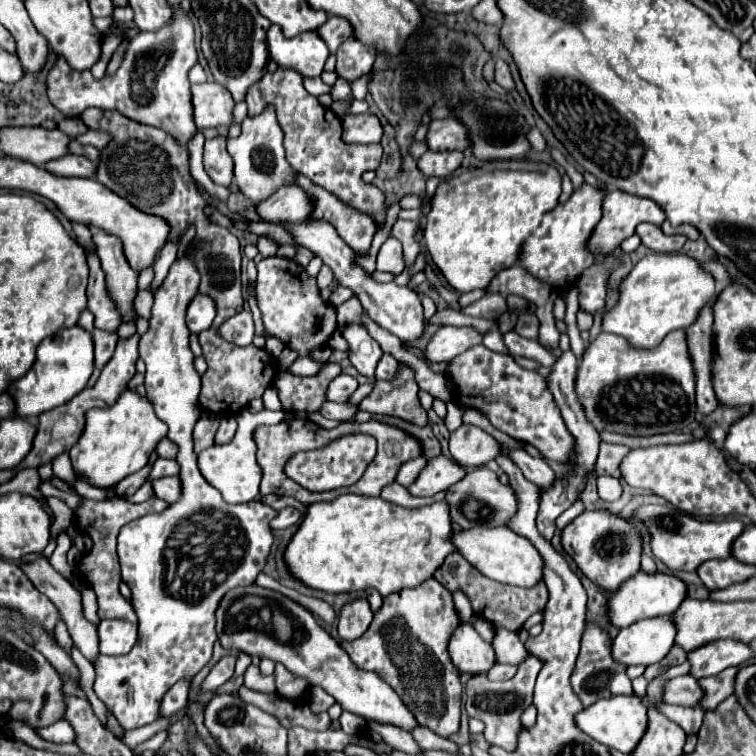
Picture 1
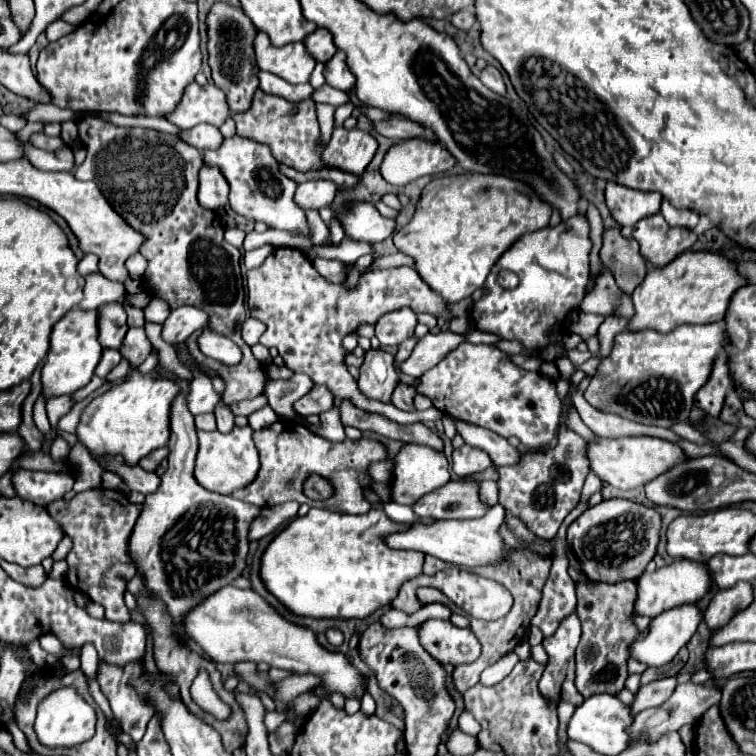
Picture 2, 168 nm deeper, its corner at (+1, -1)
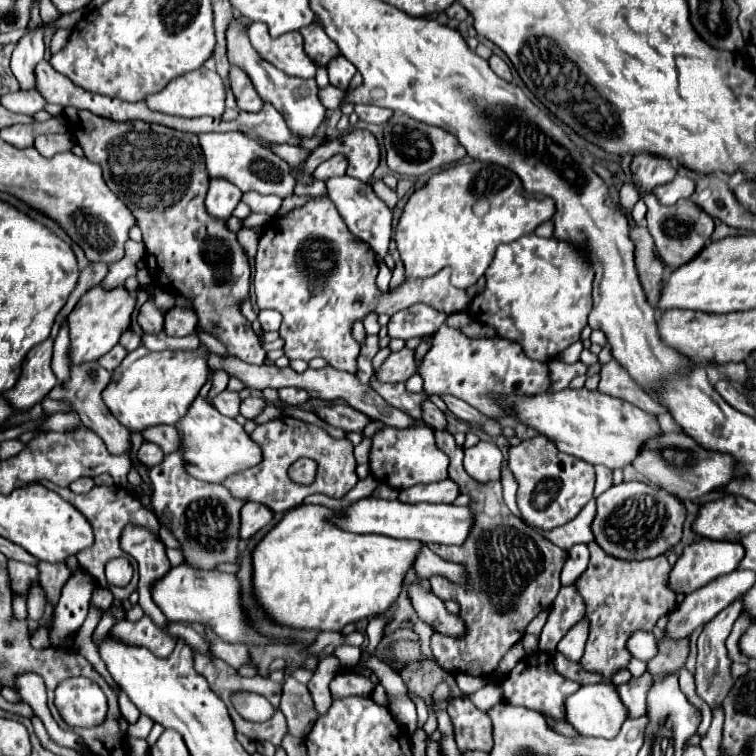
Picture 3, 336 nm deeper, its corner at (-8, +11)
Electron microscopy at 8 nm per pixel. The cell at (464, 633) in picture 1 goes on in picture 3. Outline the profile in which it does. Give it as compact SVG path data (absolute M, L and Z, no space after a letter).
M413 582L407 586L407 596L411 600L411 606L415 608L417 616L431 624L433 630L445 632L447 636L463 636L465 634L465 624L457 614L449 614L445 610L445 604L429 590L425 590L419 582Z

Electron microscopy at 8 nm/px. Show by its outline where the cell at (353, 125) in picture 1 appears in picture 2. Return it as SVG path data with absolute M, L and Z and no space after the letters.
M334 126L334 132L332 132L332 138L324 150L324 162L330 166L330 168L340 168L340 170L346 170L346 172L352 172L352 174L362 174L364 168L370 164L370 160L374 158L378 150L378 142L372 134L364 132L364 130L358 130L358 128L352 128L352 130L346 130L344 126Z

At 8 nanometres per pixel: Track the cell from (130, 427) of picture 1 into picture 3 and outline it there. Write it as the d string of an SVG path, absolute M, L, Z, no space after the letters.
M205 344L197 352L152 352L141 345L129 352L113 372L111 384L103 390L103 400L113 416L129 430L141 432L157 424L177 424L211 374L207 360L209 350Z

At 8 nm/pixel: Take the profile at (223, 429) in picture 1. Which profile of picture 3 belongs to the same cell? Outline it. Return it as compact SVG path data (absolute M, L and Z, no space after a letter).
M223 390L223 392L219 392L219 394L211 400L211 404L213 404L223 416L235 418L235 416L239 414L241 398L239 398L239 394L233 392L233 390Z

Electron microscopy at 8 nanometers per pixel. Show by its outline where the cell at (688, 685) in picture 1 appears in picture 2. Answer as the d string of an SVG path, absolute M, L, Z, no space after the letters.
M672 676L672 678L664 678L664 680L656 680L656 682L650 682L650 684L640 686L640 690L636 694L636 700L630 706L632 708L632 714L636 714L636 712L640 712L644 708L652 708L652 706L664 704L664 700L668 700L668 696L672 696L676 684L678 682Z

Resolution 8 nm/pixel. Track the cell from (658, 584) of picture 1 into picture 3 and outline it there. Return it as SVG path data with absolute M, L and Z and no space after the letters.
M697 540L689 546L685 546L681 558L677 560L677 564L673 566L671 570L671 576L669 576L669 584L671 588L675 588L677 594L689 594L705 584L709 584L711 580L715 580L717 576L723 576L723 574L729 574L733 572L739 562L741 562L741 556L745 556L745 550L741 548L739 542L729 542L729 540Z

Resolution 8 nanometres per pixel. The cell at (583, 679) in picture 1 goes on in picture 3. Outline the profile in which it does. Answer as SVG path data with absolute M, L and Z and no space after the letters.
M589 542L591 560L587 570L575 580L575 588L585 602L585 616L589 620L589 638L581 664L585 670L601 672L611 678L613 672L625 668L631 660L625 648L627 638L635 630L651 632L659 616L677 608L677 594L669 588L671 564L661 554L649 560L617 560L601 550L597 542Z

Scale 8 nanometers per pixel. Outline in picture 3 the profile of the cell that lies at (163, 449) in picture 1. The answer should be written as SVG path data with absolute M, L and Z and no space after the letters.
M145 440L145 442L141 444L139 452L137 452L137 460L139 460L143 466L153 468L155 464L159 464L159 462L163 460L163 452L161 452L161 448L159 448L157 444Z

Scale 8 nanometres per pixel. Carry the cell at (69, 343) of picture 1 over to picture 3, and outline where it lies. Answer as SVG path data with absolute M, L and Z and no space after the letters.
M93 286L81 296L73 312L69 314L69 332L71 332L71 362L91 362L107 354L121 338L125 330L131 328L131 314L135 310L135 296L125 290L125 286L115 286L111 290L103 286Z

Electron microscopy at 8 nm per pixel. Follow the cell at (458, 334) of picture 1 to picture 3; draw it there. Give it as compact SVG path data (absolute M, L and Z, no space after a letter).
M399 350L393 352L377 370L375 378L383 384L397 384L397 382L407 382L409 376L415 374L415 358L413 350Z

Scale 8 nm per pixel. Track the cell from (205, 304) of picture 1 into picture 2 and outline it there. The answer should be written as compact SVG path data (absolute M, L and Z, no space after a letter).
M180 306L170 312L170 316L164 320L162 338L178 346L184 342L192 332L196 330L208 330L208 314L196 306Z

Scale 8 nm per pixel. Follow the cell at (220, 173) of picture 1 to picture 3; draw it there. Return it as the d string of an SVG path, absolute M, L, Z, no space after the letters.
M211 180L209 192L205 198L205 208L213 218L225 220L233 214L235 206L239 204L243 192L237 192L237 188L225 180Z

